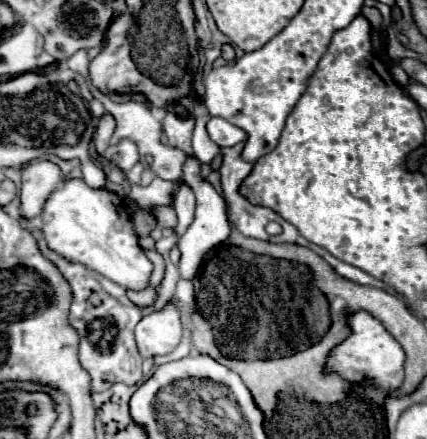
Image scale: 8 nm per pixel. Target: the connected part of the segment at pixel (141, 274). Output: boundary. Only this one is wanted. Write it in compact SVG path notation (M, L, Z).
M83 178L65 180L43 206L43 234L51 250L67 260L81 262L83 266L99 272L101 276L121 284L123 288L141 290L153 270L151 260L143 254L139 238L133 232L131 216L123 200L105 188L91 188Z

